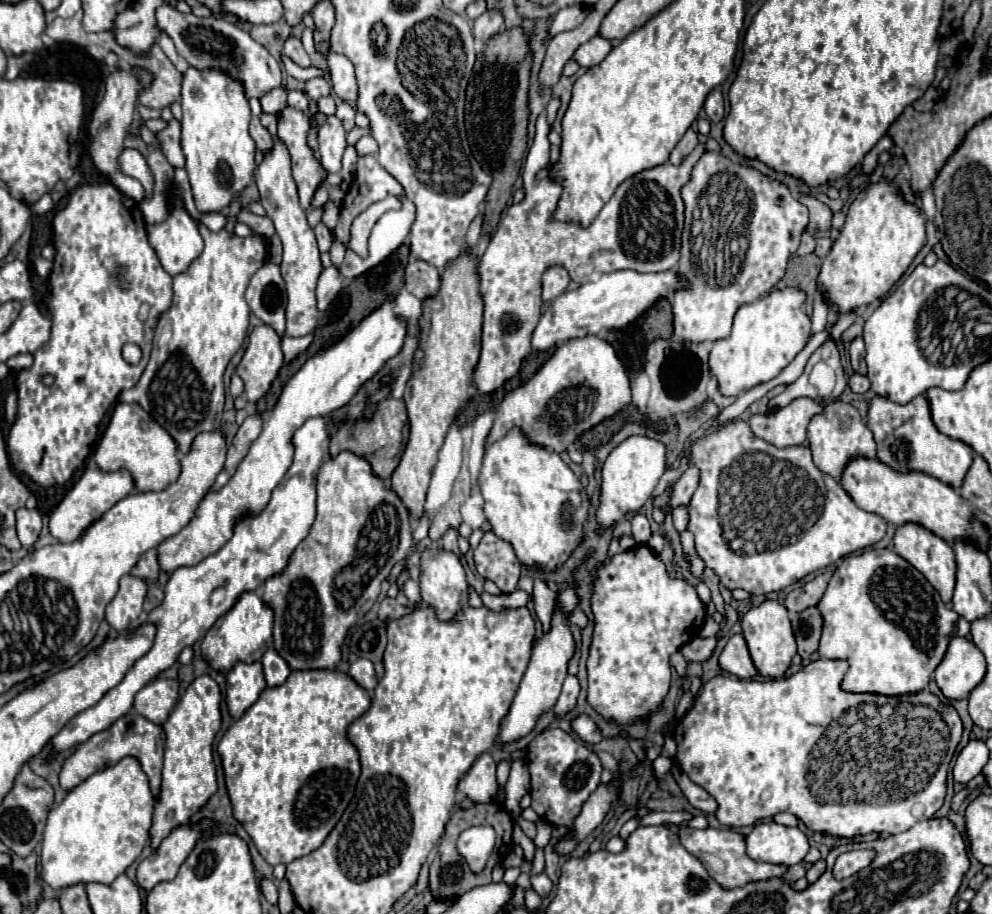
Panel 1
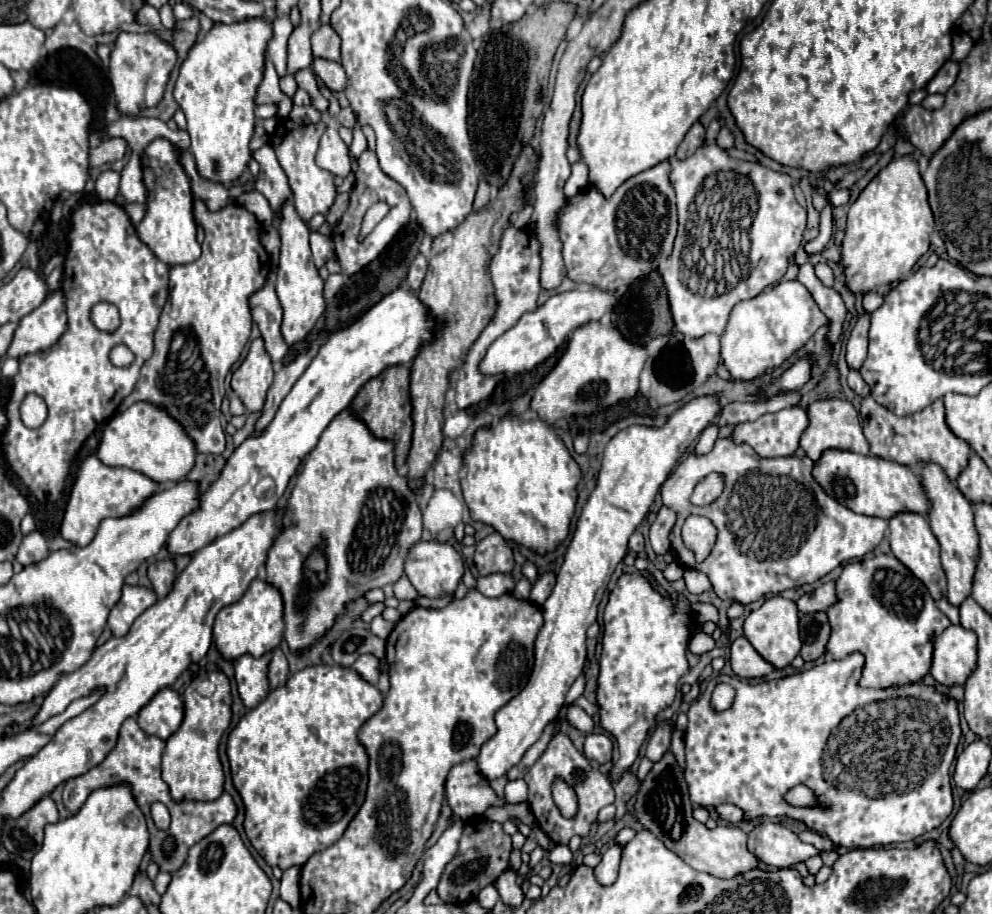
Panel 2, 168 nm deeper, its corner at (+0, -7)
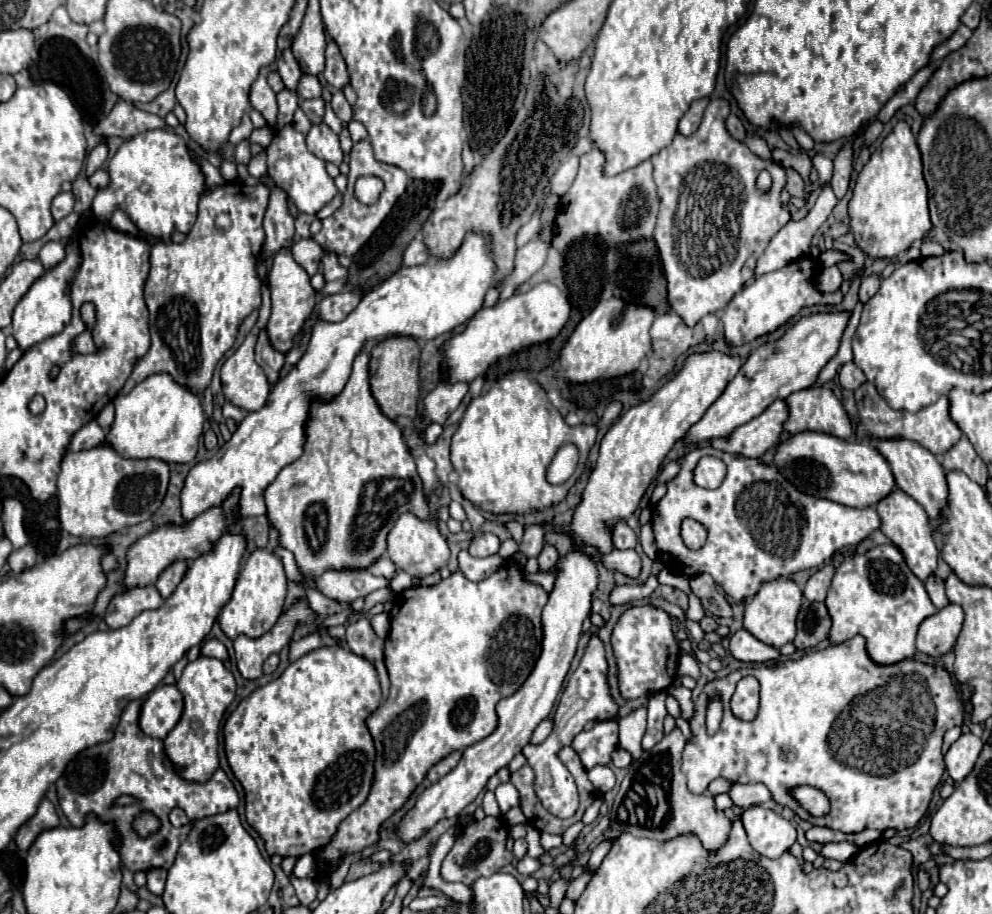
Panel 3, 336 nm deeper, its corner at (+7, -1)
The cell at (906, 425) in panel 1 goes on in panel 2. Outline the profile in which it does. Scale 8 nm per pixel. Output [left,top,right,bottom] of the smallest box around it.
[860,396,972,480]

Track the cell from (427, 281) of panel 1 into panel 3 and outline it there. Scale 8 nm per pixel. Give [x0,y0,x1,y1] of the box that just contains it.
[403,238,429,266]

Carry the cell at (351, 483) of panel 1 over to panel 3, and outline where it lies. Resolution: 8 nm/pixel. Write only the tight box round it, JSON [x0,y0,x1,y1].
[265,352,429,578]

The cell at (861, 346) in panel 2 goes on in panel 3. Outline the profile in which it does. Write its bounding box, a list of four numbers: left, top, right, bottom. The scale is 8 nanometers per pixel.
[859,276,879,304]

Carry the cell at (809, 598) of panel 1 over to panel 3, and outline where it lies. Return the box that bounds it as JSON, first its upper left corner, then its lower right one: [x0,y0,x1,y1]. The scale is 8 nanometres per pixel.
[803,566,835,602]

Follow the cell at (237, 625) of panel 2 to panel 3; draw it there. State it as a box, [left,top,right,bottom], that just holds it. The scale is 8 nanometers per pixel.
[219,550,287,640]

